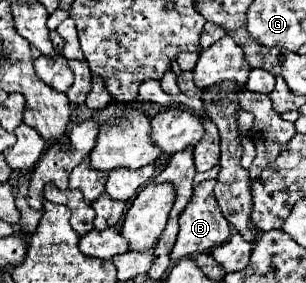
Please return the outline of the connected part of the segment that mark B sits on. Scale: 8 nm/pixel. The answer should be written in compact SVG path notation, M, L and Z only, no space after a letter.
M204 180L202 184L198 184L194 188L192 200L188 202L188 206L184 208L184 212L180 214L180 232L178 232L178 240L172 248L170 258L174 262L178 262L184 256L196 256L196 254L206 254L212 248L224 244L230 238L230 224L228 220L222 216L218 202L214 198L214 180Z

